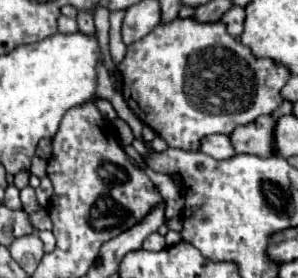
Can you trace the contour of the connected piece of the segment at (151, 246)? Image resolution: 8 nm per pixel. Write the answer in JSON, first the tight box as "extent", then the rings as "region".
{"extent":[144,234,166,252],"region":[[[150,234],[146,240],[144,240],[144,250],[150,250],[150,252],[158,252],[158,250],[164,250],[166,248],[166,242],[164,242],[164,236],[160,234]]]}

